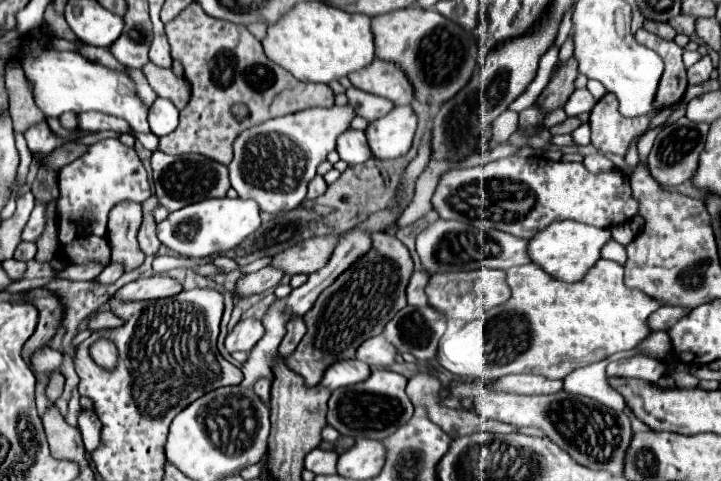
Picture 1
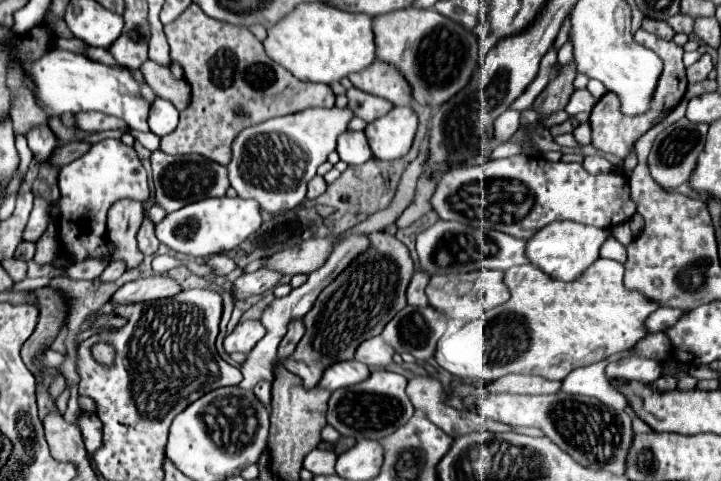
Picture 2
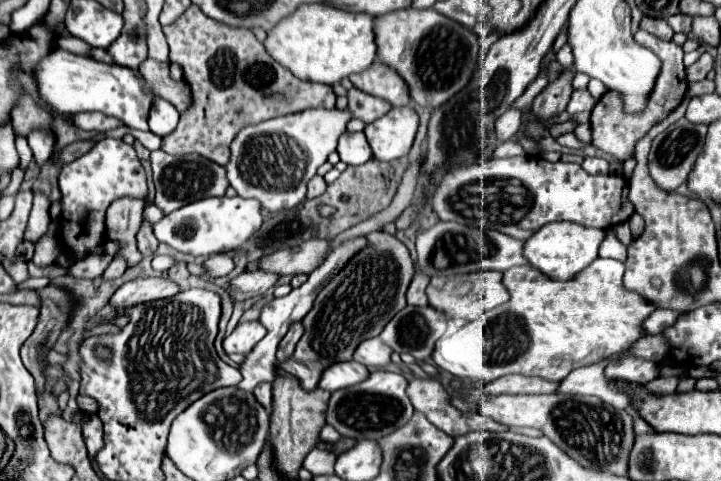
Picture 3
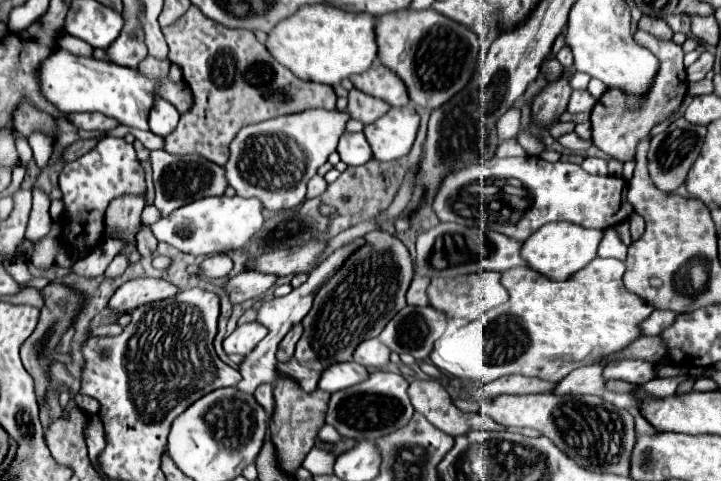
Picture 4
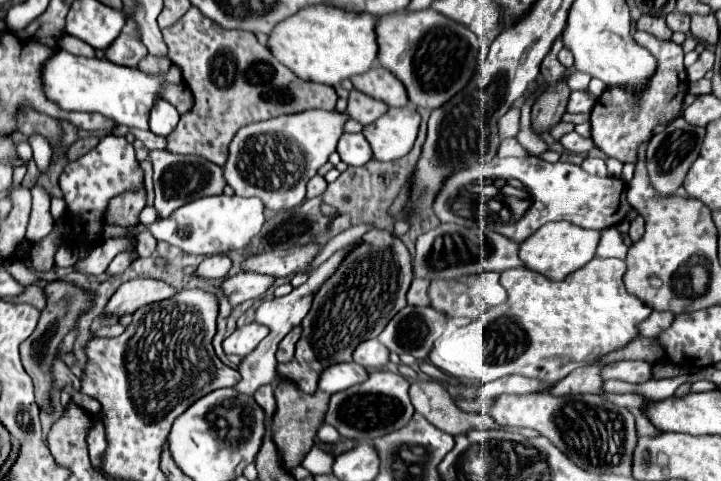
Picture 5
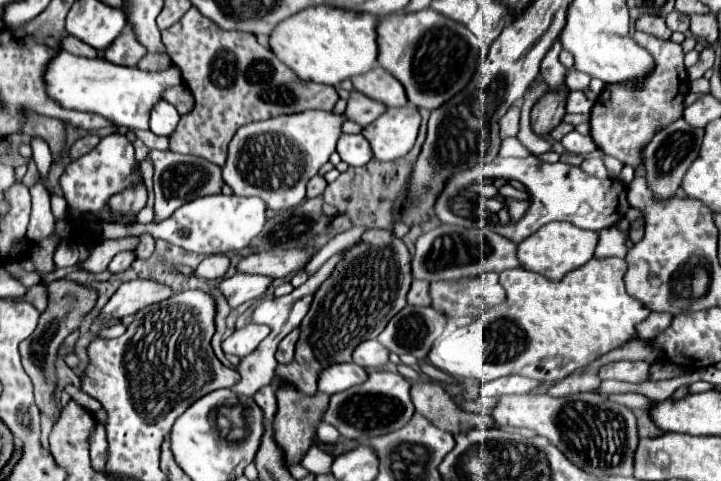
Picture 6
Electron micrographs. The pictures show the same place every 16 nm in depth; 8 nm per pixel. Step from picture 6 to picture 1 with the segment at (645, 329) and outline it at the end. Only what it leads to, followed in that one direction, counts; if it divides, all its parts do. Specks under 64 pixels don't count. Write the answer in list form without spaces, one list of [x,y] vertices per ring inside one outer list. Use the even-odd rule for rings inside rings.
[[[662,306],[660,310],[656,310],[652,316],[650,316],[650,328],[652,332],[656,330],[668,330],[672,328],[682,316],[690,314],[688,308],[680,308],[680,306]]]

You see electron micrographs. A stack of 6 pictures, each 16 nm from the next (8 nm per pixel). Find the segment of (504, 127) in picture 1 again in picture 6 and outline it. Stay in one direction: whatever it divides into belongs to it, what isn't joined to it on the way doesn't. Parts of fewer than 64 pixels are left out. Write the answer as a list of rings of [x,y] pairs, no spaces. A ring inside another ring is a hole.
[[[512,106],[502,118],[500,118],[500,138],[508,138],[508,136],[516,136],[518,134],[518,122],[520,122],[520,108]]]

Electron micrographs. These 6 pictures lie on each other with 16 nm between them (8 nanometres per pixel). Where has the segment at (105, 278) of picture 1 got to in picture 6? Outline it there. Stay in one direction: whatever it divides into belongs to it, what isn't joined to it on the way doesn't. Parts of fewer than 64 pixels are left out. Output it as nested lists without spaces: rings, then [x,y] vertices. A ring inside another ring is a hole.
[[[120,252],[120,254],[116,254],[116,256],[112,258],[112,262],[110,262],[110,266],[108,266],[108,272],[110,272],[110,274],[120,274],[120,272],[124,272],[132,262],[134,262],[134,260],[132,260],[132,252]]]

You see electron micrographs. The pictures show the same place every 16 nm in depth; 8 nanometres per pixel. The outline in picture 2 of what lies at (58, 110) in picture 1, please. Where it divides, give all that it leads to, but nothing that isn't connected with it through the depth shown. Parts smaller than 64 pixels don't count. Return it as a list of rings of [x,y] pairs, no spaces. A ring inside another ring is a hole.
[[[48,50],[40,60],[32,60],[28,64],[28,76],[32,76],[32,84],[36,84],[36,104],[48,112],[48,116],[62,116],[64,112],[88,112],[98,110],[128,122],[132,130],[148,132],[148,104],[140,96],[138,82],[132,78],[128,70],[110,68],[88,60],[82,54],[64,52],[64,50]]]

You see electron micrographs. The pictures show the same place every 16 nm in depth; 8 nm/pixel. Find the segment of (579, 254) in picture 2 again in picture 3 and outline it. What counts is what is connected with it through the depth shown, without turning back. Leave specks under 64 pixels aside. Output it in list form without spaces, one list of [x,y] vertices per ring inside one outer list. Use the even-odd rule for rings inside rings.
[[[552,222],[540,228],[532,238],[528,238],[524,256],[528,262],[550,276],[552,280],[574,280],[586,266],[592,264],[592,260],[598,258],[598,248],[606,238],[606,230],[582,226],[576,222]]]

